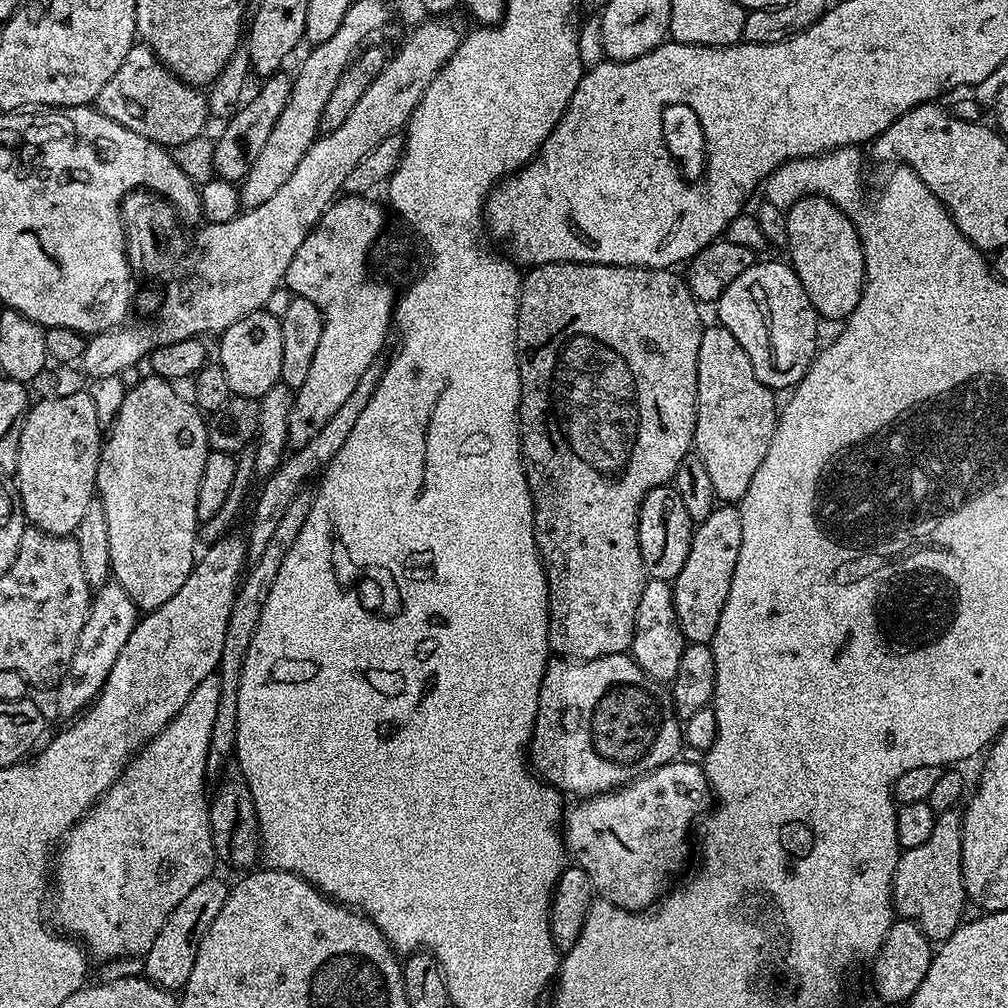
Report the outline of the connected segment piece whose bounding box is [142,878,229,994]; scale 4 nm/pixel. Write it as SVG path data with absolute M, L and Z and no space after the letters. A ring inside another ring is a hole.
M209 878L198 882L198 886L194 886L194 890L190 890L190 894L186 894L186 898L182 898L182 902L174 906L170 918L166 918L162 930L158 930L158 938L154 938L154 946L150 946L150 950L142 957L143 975L153 984L165 988L170 993L179 993L186 986L190 978L190 970L194 970L194 958L198 958L198 946L206 930L210 930L210 922L218 918L218 910L222 910L222 902L226 902L229 885L216 879Z

